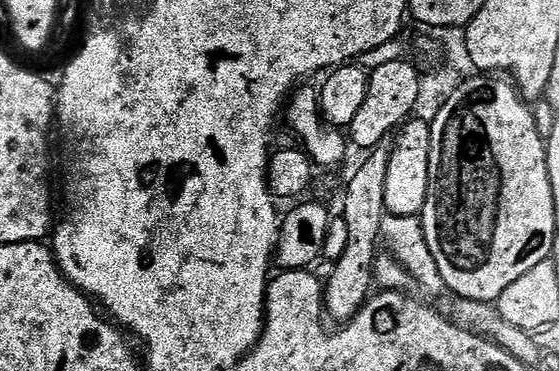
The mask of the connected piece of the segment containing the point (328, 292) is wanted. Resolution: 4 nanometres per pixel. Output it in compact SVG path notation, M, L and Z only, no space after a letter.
M397 128L387 130L383 138L379 138L379 146L360 157L359 163L354 167L352 176L347 181L349 189L345 192L345 216L343 223L347 226L347 250L343 250L343 258L336 261L335 274L324 281L325 311L328 319L348 322L353 315L365 305L371 295L373 265L378 253L379 241L382 239L380 223L383 222L383 198L390 164L394 158L394 150L401 140L402 133Z

